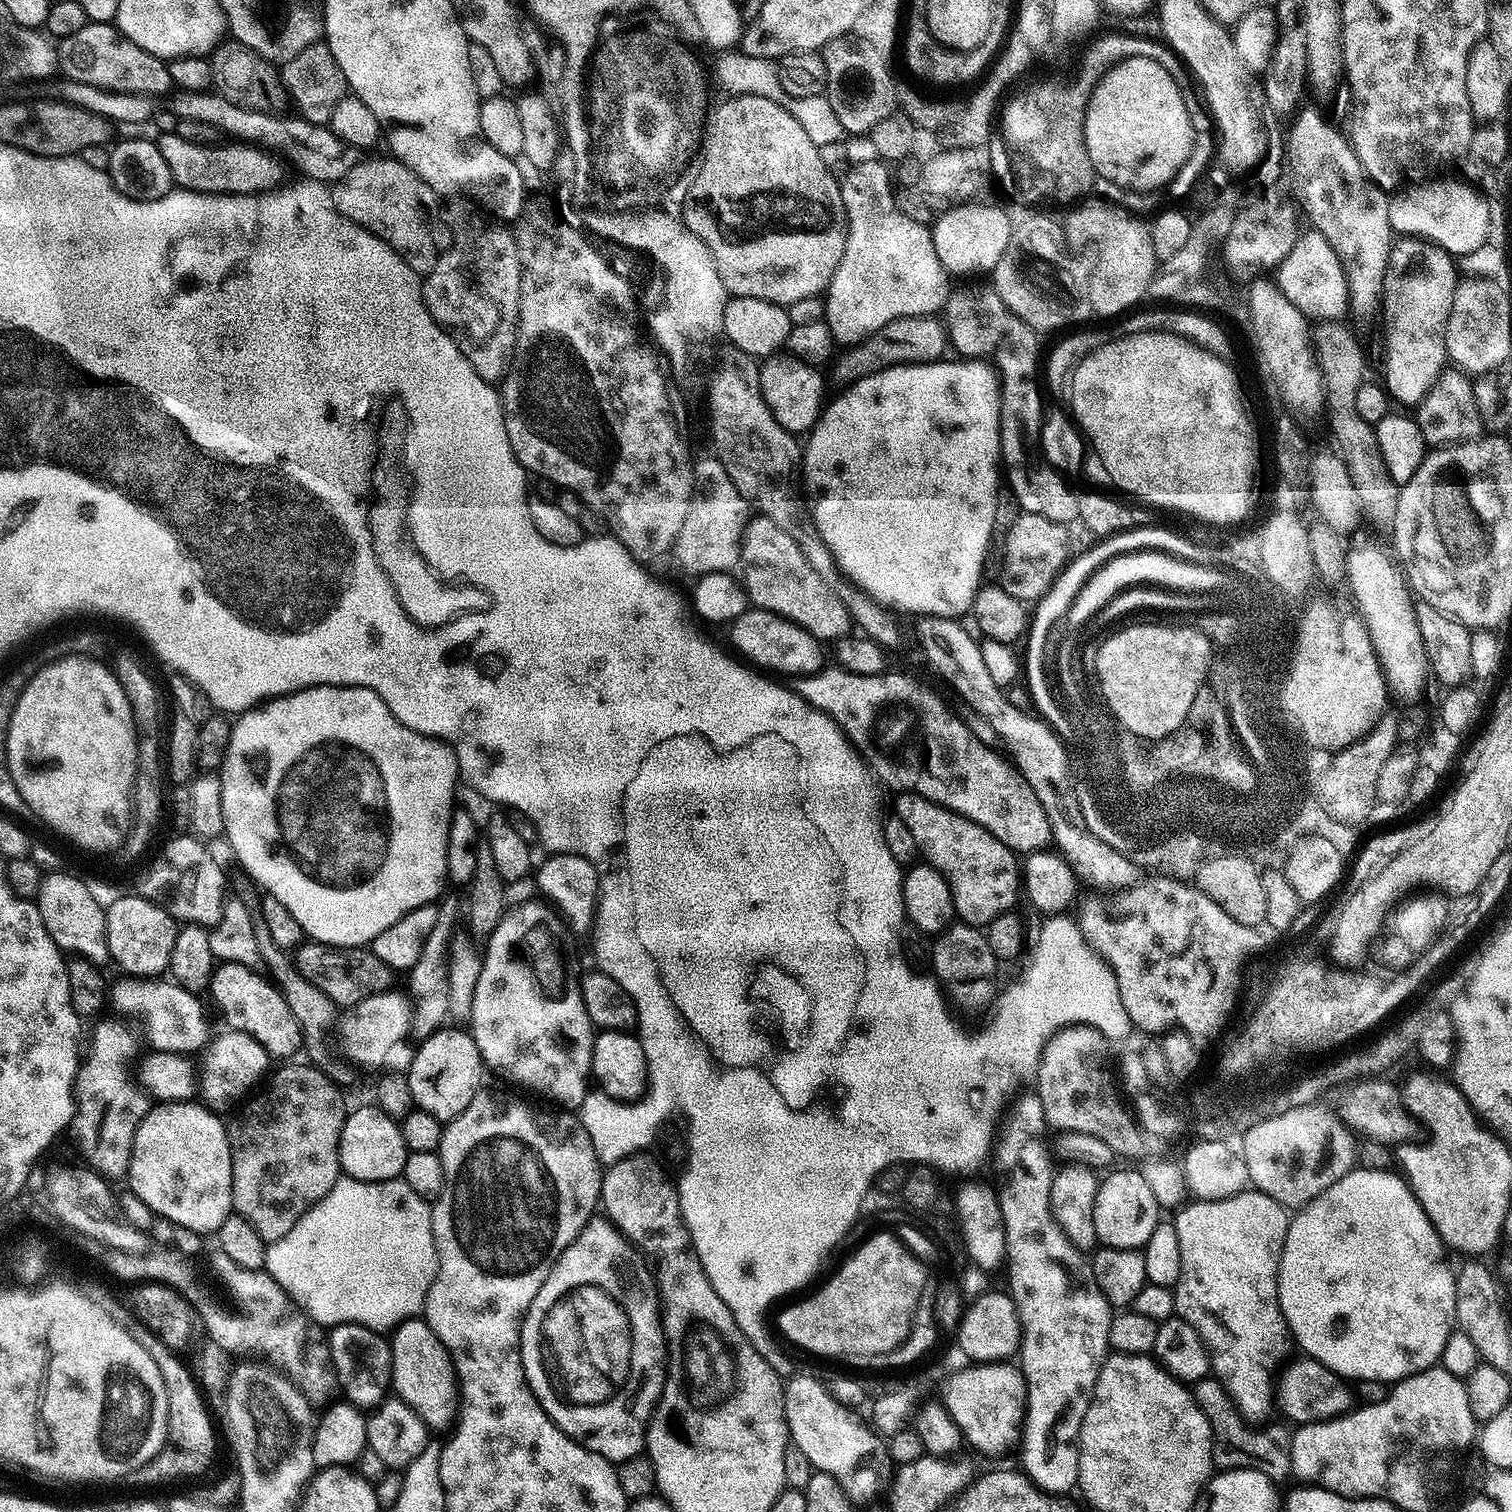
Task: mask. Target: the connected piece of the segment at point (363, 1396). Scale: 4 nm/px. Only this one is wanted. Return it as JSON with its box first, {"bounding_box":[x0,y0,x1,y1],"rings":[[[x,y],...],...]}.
{"bounding_box":[327,1324,392,1410],"rings":[[[338,1324],[327,1333],[328,1348],[332,1352],[332,1365],[336,1371],[337,1381],[348,1380],[347,1403],[361,1410],[371,1410],[385,1399],[392,1378],[392,1349],[389,1341],[381,1333],[361,1324]]]}

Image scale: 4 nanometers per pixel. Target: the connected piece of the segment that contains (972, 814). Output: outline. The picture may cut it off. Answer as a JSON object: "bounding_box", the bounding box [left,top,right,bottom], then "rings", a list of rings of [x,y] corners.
{"bounding_box":[797,666,1052,854],"rings":[[[828,666],[820,669],[819,672],[813,673],[811,676],[801,677],[797,681],[797,684],[797,695],[803,697],[812,707],[830,716],[845,734],[851,733],[852,724],[854,727],[860,728],[860,733],[854,736],[854,747],[856,751],[864,757],[867,767],[874,773],[875,779],[879,783],[881,780],[886,787],[893,788],[893,793],[917,792],[920,796],[924,796],[928,800],[935,800],[937,804],[941,804],[944,808],[949,808],[952,812],[968,816],[978,826],[990,830],[990,834],[994,834],[994,838],[1001,840],[1006,847],[1012,849],[1017,854],[1039,852],[1047,849],[1052,844],[1052,831],[1050,830],[1050,822],[1046,822],[1046,810],[1042,806],[1042,802],[1038,802],[1037,795],[1034,794],[1033,790],[1027,784],[1026,778],[1022,776],[1015,765],[1005,759],[995,747],[989,747],[977,733],[971,732],[965,726],[961,717],[956,712],[952,713],[934,693],[926,688],[922,688],[916,681],[911,680],[910,677],[903,676],[900,672],[891,672],[891,670],[885,670],[880,675],[875,676],[855,676],[839,666]]]}

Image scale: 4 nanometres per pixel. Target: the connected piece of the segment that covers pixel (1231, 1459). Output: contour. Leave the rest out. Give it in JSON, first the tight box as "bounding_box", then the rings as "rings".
{"bounding_box":[1190,1378,1292,1482],"rings":[[[1215,1378],[1196,1381],[1191,1385],[1190,1391],[1197,1406],[1202,1410],[1202,1414],[1206,1414],[1206,1422],[1210,1422],[1212,1463],[1217,1469],[1249,1468],[1258,1470],[1274,1482],[1281,1482],[1280,1480],[1289,1479],[1292,1476],[1292,1459],[1290,1458],[1292,1438],[1289,1429],[1249,1426],[1244,1417],[1237,1412],[1226,1389]]]}

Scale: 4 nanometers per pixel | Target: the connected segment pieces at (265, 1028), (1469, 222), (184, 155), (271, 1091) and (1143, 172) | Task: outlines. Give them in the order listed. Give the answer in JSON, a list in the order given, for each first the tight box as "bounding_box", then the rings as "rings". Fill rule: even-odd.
[{"bounding_box":[211,962,302,1058],"rings":[[[220,962],[215,965],[212,974],[211,992],[213,1002],[220,1007],[220,1012],[228,1023],[225,1025],[231,1031],[250,1034],[250,1038],[257,1040],[266,1049],[269,1057],[292,1058],[296,1051],[301,1051],[302,1029],[298,1018],[294,1018],[286,998],[267,975],[241,964]]]},{"bounding_box":[1389,178,1491,257],"rings":[[[1428,178],[1423,182],[1416,182],[1411,186],[1401,187],[1389,195],[1390,226],[1393,233],[1401,237],[1414,236],[1430,240],[1438,247],[1452,253],[1453,257],[1464,257],[1487,241],[1491,222],[1489,201],[1484,201],[1471,188],[1472,184],[1463,179],[1460,179],[1461,181],[1436,179],[1440,178]]]},{"bounding_box":[158,131,280,196],"rings":[[[179,131],[164,132],[158,136],[162,158],[170,166],[173,181],[189,192],[218,192],[230,196],[246,196],[275,189],[280,180],[280,168],[263,148],[243,142],[230,142],[226,148],[195,144],[182,138]]]},{"bounding_box":[226,1062,348,1244],"rings":[[[296,1062],[285,1063],[288,1065],[278,1069],[276,1072],[274,1070],[271,1073],[272,1078],[270,1076],[265,1081],[265,1084],[244,1102],[242,1106],[244,1108],[232,1120],[229,1119],[226,1124],[231,1150],[231,1200],[233,1211],[237,1215],[247,1218],[258,1230],[259,1236],[268,1244],[284,1237],[308,1208],[323,1198],[334,1187],[342,1174],[340,1170],[340,1140],[342,1126],[345,1124],[345,1118],[348,1113],[348,1106],[345,1106],[344,1098],[341,1094],[343,1091],[335,1081],[325,1075],[323,1069],[306,1062],[303,1062],[304,1064],[292,1063]]]},{"bounding_box":[1085,58,1194,192],"rings":[[[1126,58],[1097,85],[1085,110],[1085,144],[1097,175],[1134,192],[1167,189],[1190,158],[1194,123],[1178,82],[1150,58]]]}]

